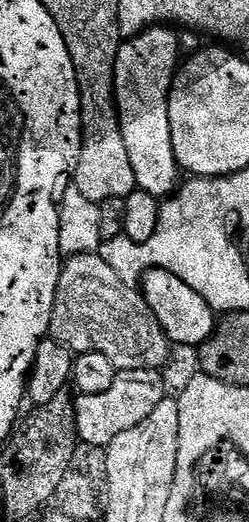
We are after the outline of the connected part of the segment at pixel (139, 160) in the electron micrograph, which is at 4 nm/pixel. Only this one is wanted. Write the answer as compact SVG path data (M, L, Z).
M161 25L125 38L116 58L116 108L122 125L122 141L126 141L137 188L159 201L167 200L177 190L182 175L170 141L168 98L172 78L182 59L180 39L172 31L175 30L171 26Z

